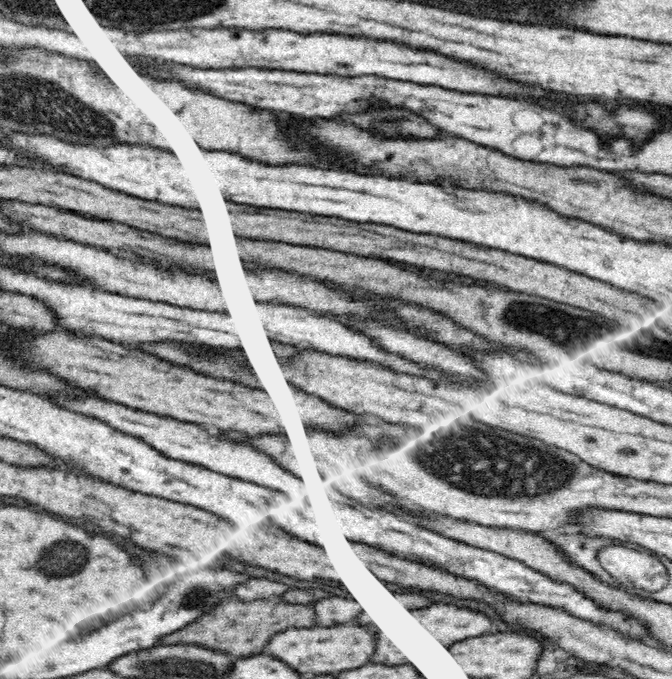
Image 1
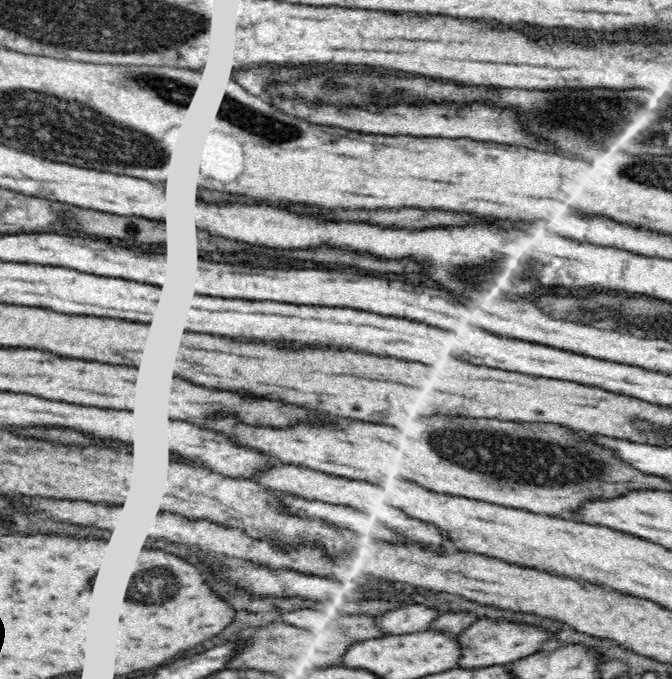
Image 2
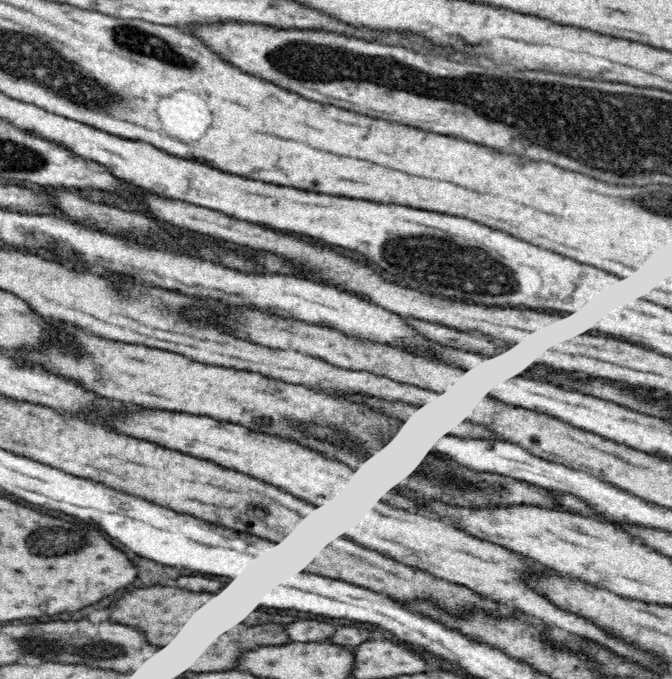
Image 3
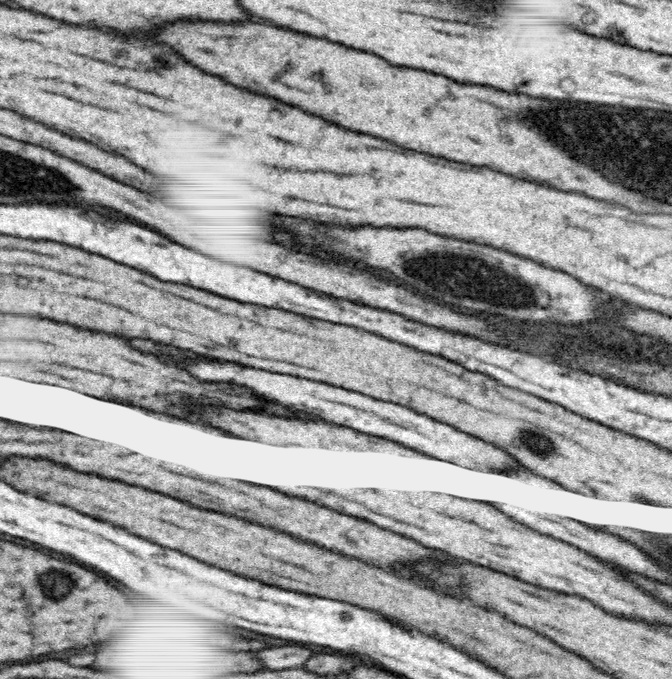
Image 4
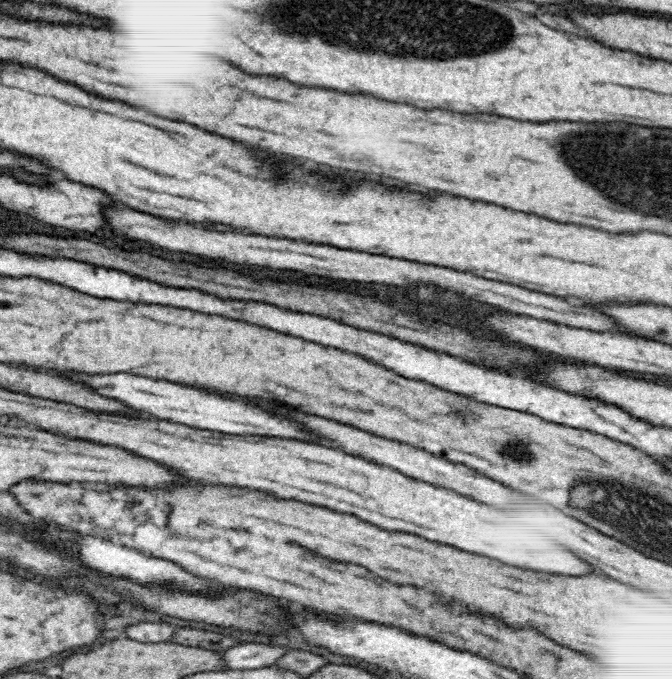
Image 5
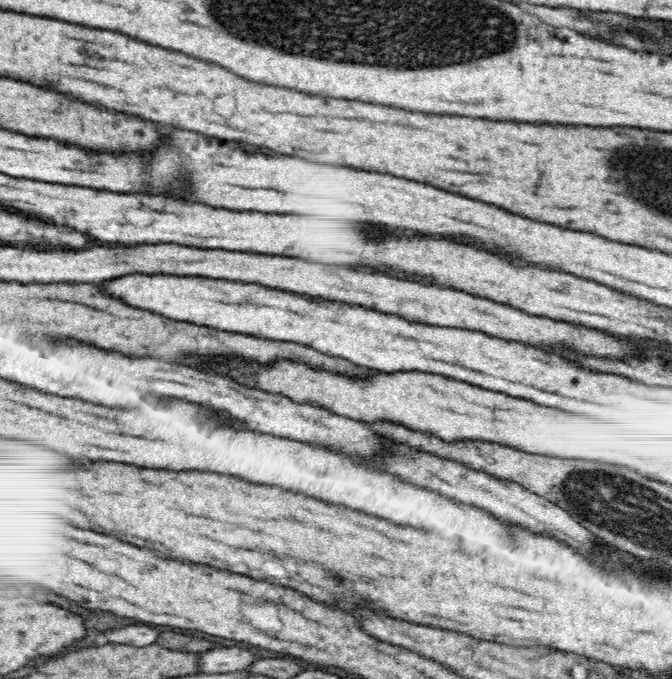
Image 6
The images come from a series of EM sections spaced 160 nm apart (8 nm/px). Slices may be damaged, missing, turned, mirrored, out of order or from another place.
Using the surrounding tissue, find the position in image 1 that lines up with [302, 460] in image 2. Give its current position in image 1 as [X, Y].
[205, 447]

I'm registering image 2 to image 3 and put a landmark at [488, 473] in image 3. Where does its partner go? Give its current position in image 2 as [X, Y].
[536, 449]

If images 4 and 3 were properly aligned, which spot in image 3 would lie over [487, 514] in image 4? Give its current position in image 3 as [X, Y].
[486, 490]

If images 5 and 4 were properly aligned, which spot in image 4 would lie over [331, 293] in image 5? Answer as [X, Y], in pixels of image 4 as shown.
[360, 276]

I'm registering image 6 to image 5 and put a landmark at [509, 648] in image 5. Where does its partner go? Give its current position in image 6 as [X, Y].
[513, 650]

